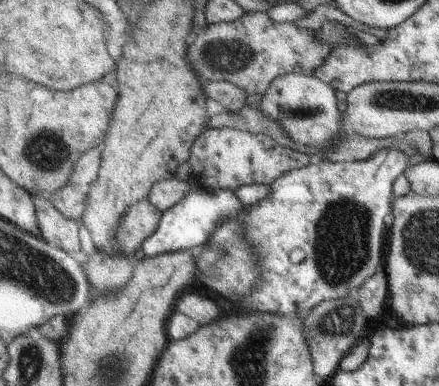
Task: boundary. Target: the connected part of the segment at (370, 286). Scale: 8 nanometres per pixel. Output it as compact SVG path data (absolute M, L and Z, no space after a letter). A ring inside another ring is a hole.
M384 271L374 273L364 284L356 291L361 308L366 312L366 317L374 322L375 317L380 315L382 307L388 304L389 287L387 284L387 275Z

